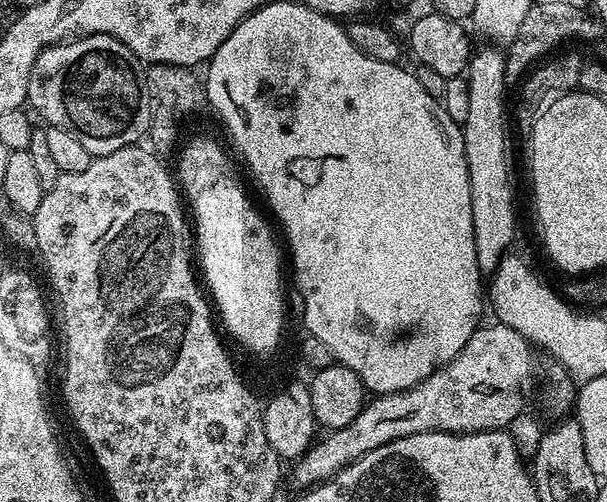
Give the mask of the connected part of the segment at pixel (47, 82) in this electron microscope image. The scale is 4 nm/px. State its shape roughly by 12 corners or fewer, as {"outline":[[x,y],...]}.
{"outline":[[112,35],[44,49],[26,94],[91,157],[137,144],[150,104]]}

